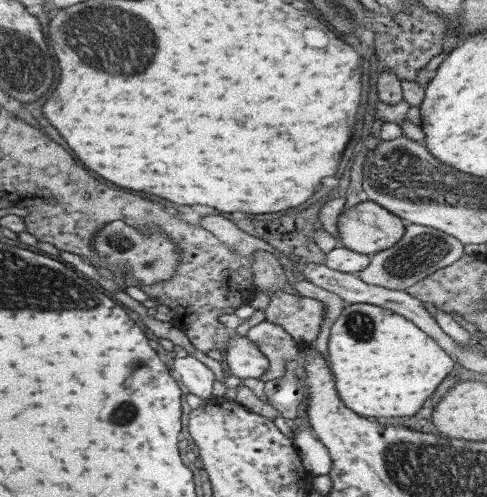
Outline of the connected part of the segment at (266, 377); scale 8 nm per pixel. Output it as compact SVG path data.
M259 322L251 326L245 338L251 341L268 358L267 370L258 378L265 382L280 377L286 362L297 360L299 345L277 324Z

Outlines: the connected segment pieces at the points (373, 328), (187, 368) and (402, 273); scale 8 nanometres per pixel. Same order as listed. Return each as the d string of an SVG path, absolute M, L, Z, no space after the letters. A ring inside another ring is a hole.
M349 304L343 307L329 330L326 343L326 358L338 398L347 409L366 419L369 416L393 418L415 414L423 400L453 368L453 359L443 350L437 350L433 339L427 338L413 323L393 311L371 304Z
M191 355L182 358L175 357L172 374L187 388L188 394L197 396L201 400L211 398L213 373Z
M406 222L403 236L393 246L370 256L367 267L363 268L363 271L357 276L367 285L405 291L407 287L416 284L419 280L423 280L437 270L453 264L462 255L464 255L463 244L452 236L435 230L435 228Z

